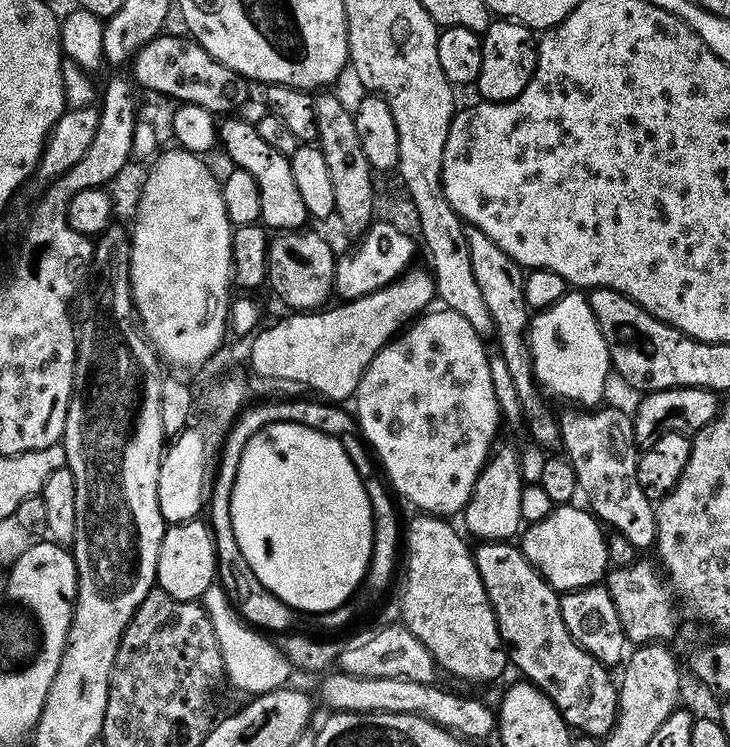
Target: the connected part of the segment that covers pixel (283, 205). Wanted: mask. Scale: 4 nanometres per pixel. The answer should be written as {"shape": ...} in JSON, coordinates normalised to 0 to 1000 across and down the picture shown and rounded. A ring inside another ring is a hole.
{"shape":[[[312,158],[312,161],[300,167],[299,171],[299,193],[307,203],[319,216],[322,224],[337,228],[353,246],[353,260],[356,261],[356,295],[367,305],[378,305],[379,312],[397,311],[411,308],[418,304],[416,299],[423,299],[425,290],[419,281],[419,270],[414,270],[414,260],[408,260],[408,248],[403,244],[403,228],[400,226],[400,216],[393,209],[381,206],[381,201],[375,201],[375,195],[370,195],[359,183],[353,181],[349,165],[338,166],[334,161],[318,161],[323,158]]]}

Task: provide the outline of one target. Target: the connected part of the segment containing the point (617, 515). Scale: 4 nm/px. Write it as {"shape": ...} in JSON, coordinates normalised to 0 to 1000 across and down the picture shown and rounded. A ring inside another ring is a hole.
{"shape":[[[784,544],[779,552],[767,552],[767,592],[771,609],[782,621],[789,645],[797,664],[801,664],[804,679],[823,703],[840,707],[852,722],[871,734],[892,735],[899,727],[899,683],[895,671],[874,651],[874,635],[871,633],[871,612],[874,596],[866,574],[866,557],[855,553],[849,546],[827,546],[816,544],[810,549],[801,549],[795,544]]]}

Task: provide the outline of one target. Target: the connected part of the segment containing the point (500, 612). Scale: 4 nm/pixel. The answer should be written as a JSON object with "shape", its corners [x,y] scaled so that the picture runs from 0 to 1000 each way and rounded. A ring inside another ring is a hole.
{"shape":[[[658,726],[651,730],[649,743],[655,774],[660,774],[660,786],[677,817],[682,843],[686,849],[712,846],[712,900],[718,904],[714,906],[742,922],[766,953],[805,953],[810,948],[841,950],[847,945],[845,912],[833,901],[837,898],[825,886],[819,886],[814,876],[797,870],[797,865],[786,859],[781,843],[775,843],[767,815],[768,794],[753,786],[749,774],[721,748],[705,727]]]}

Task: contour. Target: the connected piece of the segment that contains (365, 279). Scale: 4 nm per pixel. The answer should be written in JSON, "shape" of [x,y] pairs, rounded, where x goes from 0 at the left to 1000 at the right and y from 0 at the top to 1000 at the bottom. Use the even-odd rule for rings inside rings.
{"shape":[[[527,297],[511,299],[503,311],[492,317],[489,329],[484,337],[467,341],[460,349],[460,372],[458,391],[467,403],[481,403],[493,396],[518,390],[521,386],[536,380],[558,364],[564,352],[563,348],[573,337],[573,327],[566,317],[551,313],[541,303]]]}

